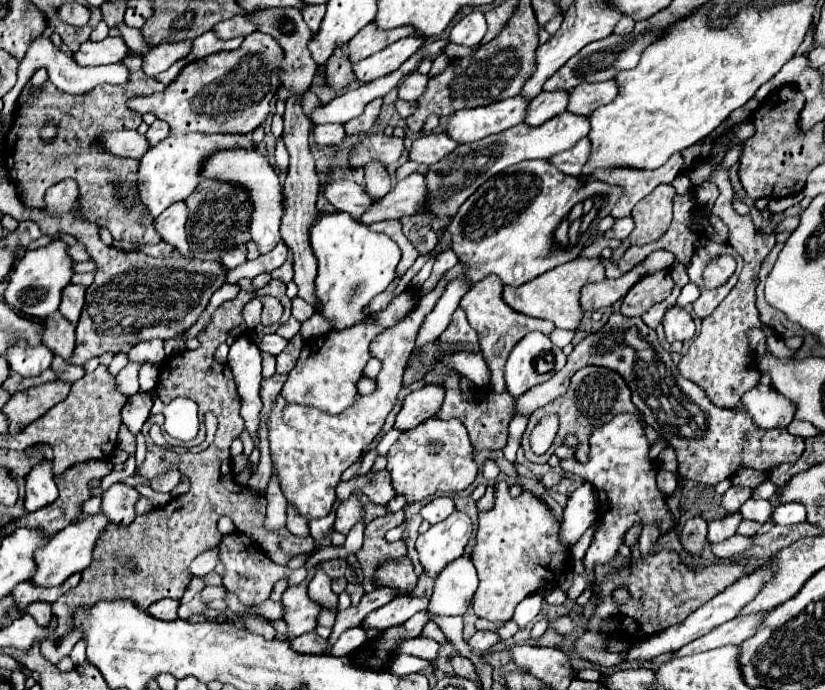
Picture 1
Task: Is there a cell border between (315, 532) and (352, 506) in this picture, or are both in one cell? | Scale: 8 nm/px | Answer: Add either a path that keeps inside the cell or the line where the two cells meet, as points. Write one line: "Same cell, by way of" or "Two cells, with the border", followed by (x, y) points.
Two cells, with the border (332, 531), (332, 527), (334, 527), (334, 521), (336, 521), (335, 507)

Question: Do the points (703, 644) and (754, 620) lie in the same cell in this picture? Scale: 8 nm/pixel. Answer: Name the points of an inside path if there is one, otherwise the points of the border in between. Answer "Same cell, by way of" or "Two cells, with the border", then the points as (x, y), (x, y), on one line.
Same cell, by way of (722, 638)

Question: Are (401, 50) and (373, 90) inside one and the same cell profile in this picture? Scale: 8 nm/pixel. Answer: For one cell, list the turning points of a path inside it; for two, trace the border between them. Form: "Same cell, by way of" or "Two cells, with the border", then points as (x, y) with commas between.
Two cells, with the border (364, 84), (370, 84), (376, 79), (381, 79), (397, 71), (411, 56), (421, 51)

